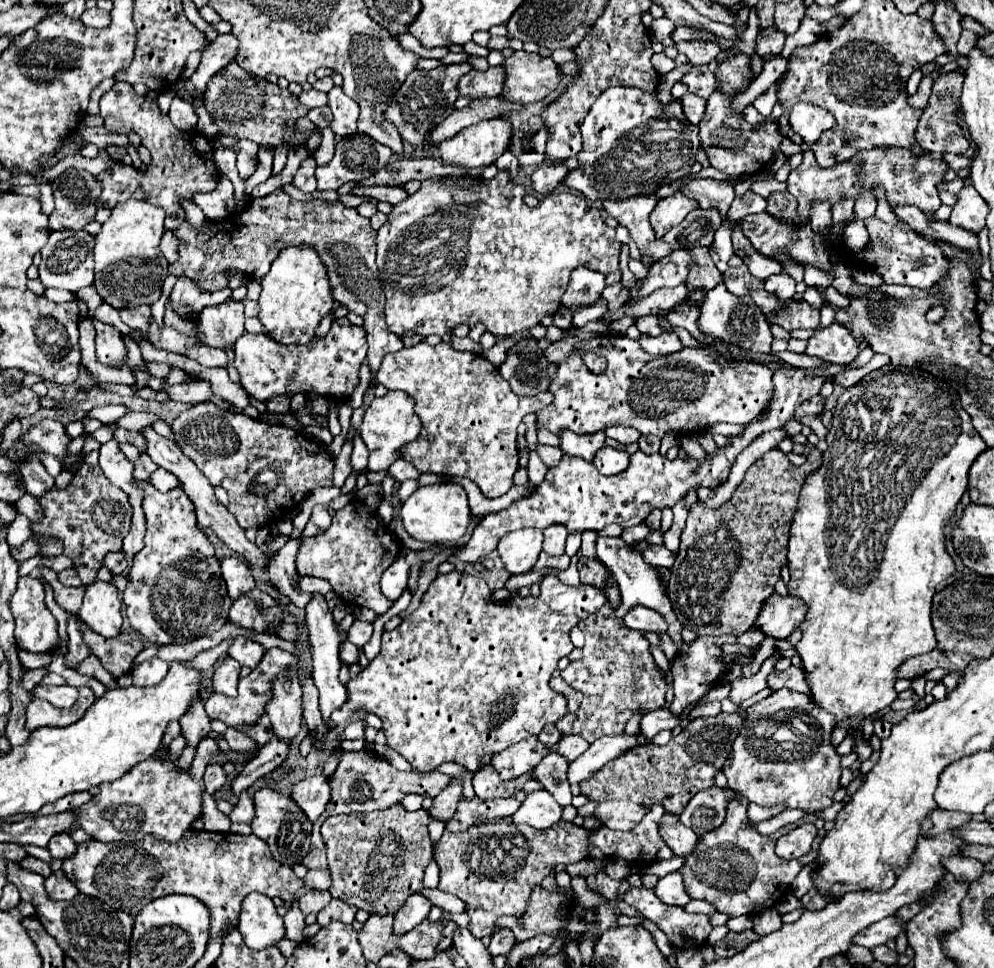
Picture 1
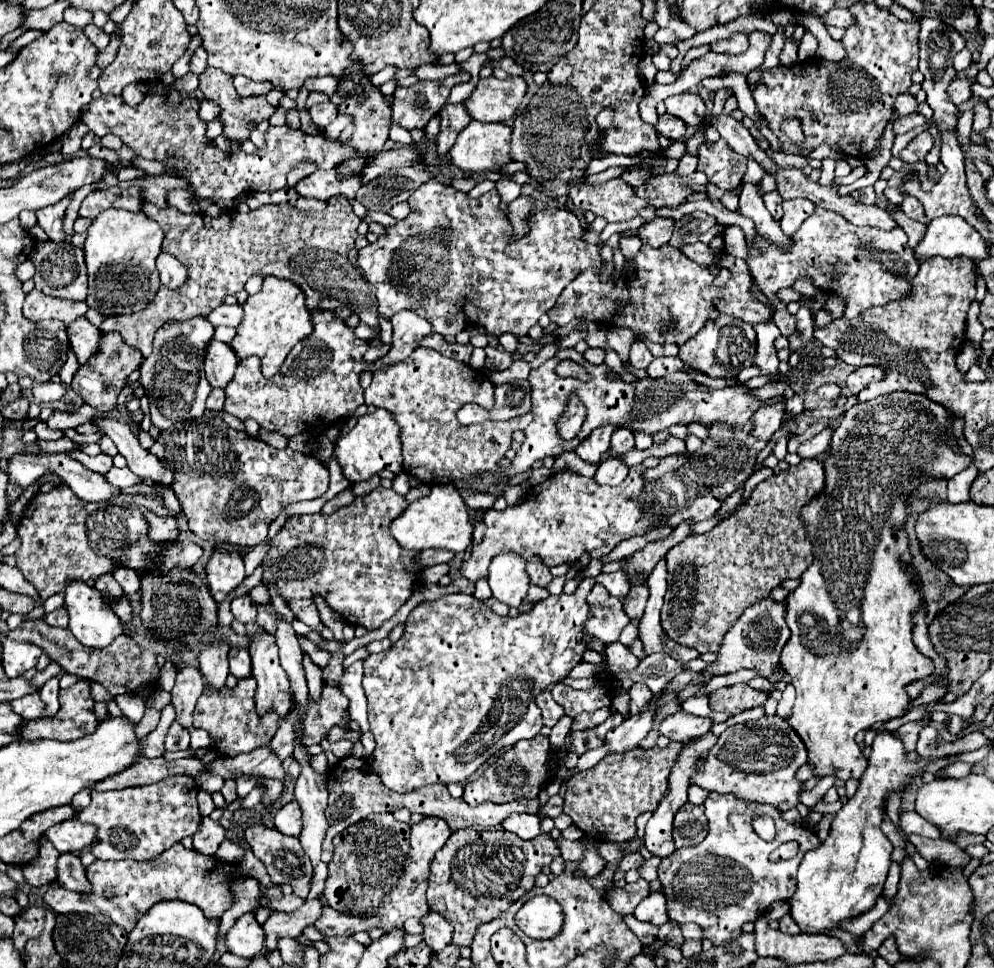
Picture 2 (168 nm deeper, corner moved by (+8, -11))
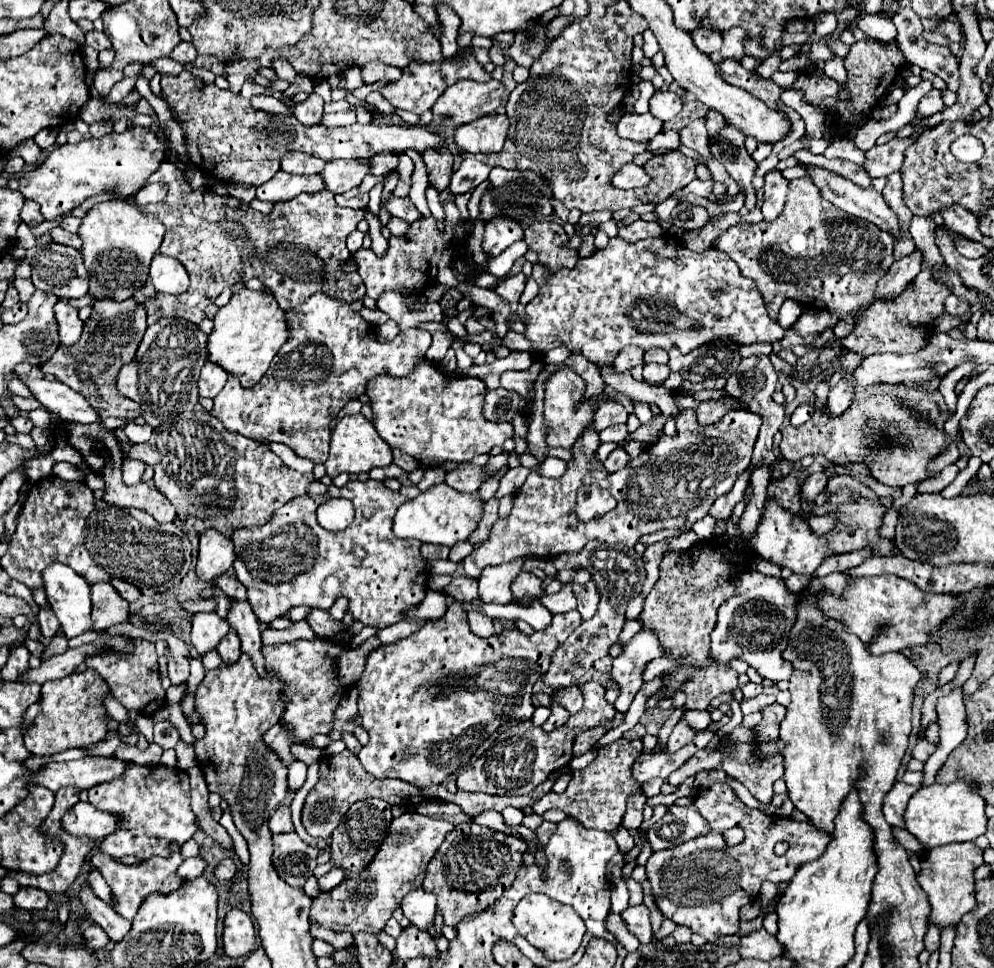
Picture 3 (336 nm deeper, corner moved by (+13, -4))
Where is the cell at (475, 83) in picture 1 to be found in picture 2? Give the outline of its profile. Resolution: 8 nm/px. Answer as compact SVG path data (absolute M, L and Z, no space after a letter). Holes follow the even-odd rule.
M453 104L453 106L445 106L441 110L441 132L437 134L437 156L445 158L447 152L451 150L451 146L455 144L457 134L471 122L471 118L467 118L467 110L463 110L463 104Z

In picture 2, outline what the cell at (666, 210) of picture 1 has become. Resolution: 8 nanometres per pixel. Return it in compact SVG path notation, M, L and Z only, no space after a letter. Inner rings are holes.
M653 218L651 222L643 224L637 234L643 244L653 246L653 248L661 248L663 244L667 244L671 240L673 224L675 224L675 220L671 220L671 218Z

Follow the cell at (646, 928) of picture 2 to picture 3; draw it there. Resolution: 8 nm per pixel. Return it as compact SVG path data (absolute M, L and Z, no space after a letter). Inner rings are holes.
M610 913L608 919L606 919L606 927L626 947L626 951L636 951L638 949L640 943L638 943L638 939L634 939L634 935L630 935L630 931L626 931L626 925L622 923L622 915Z

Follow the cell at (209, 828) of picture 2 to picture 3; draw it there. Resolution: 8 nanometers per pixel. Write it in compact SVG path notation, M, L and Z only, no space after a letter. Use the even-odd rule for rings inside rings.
M198 855L198 857L190 857L190 859L186 859L178 871L180 871L180 875L188 881L188 879L196 879L196 877L200 877L200 875L204 873L204 869L206 869L206 861Z

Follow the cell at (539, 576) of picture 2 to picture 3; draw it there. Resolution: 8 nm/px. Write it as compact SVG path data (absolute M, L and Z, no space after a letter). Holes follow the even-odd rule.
M520 571L520 575L512 583L514 601L524 597L540 597L542 595L542 579L538 579L534 573Z

